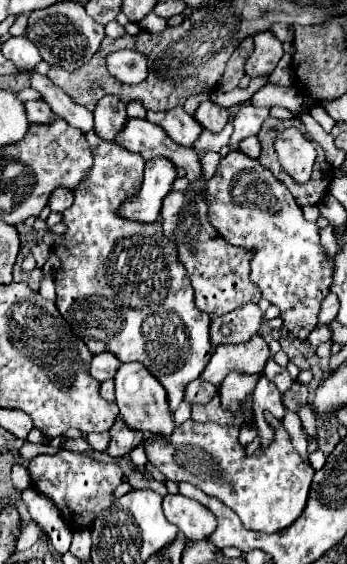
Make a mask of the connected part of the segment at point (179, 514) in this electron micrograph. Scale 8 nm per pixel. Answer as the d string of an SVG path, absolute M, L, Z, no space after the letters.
M166 494L162 506L164 516L176 524L188 540L206 540L208 534L216 528L214 516L192 498L186 498L182 494Z

